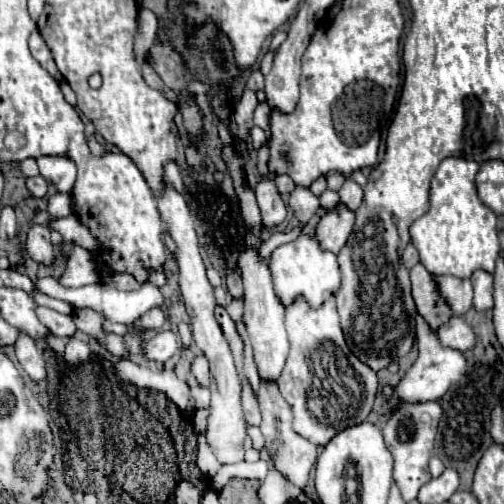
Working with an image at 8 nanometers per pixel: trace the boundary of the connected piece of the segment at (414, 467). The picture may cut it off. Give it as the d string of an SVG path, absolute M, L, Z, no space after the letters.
M402 401L390 413L390 419L382 429L384 443L394 457L394 481L398 483L398 489L406 503L414 501L418 495L418 489L430 479L428 459L434 447L434 435L438 431L440 417L442 417L442 407L438 401L426 401L426 403Z

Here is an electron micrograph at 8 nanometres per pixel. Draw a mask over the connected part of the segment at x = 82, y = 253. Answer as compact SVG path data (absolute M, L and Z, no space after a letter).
M74 247L68 261L68 269L60 277L60 283L66 287L80 287L80 285L98 283L98 281L100 281L100 275L98 275L94 257L86 249Z

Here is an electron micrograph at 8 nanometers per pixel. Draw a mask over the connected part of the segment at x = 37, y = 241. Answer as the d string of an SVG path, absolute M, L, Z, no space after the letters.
M32 225L28 231L26 241L28 255L40 265L54 265L54 245L50 241L50 227L48 225Z

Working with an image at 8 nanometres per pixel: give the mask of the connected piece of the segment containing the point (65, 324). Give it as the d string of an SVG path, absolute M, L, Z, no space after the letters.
M36 307L36 315L40 323L52 331L54 337L70 337L70 331L76 331L70 315L62 315L48 307Z

